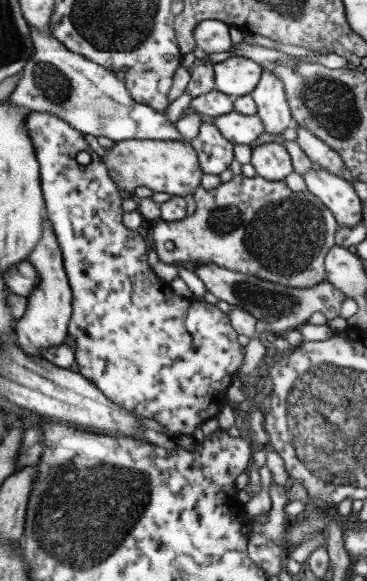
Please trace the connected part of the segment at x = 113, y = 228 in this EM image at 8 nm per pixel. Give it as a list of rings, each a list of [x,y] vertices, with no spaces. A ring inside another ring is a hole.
[[[27,111],[25,123],[31,138],[37,161],[40,163],[40,181],[44,197],[45,219],[51,223],[54,229],[58,244],[62,249],[63,263],[68,280],[72,289],[72,317],[68,325],[68,334],[66,344],[75,354],[78,372],[90,379],[113,403],[120,405],[123,409],[130,411],[140,417],[148,417],[158,420],[167,430],[177,434],[192,434],[197,427],[201,426],[210,418],[217,417],[223,407],[227,407],[227,389],[233,381],[233,377],[238,373],[239,367],[243,365],[245,357],[245,348],[237,340],[238,333],[231,326],[230,318],[223,311],[219,310],[215,304],[196,300],[192,298],[182,298],[175,293],[170,283],[159,278],[152,269],[150,269],[147,260],[147,247],[145,239],[137,230],[129,229],[122,222],[123,200],[121,191],[111,180],[107,167],[102,162],[102,158],[93,151],[84,140],[85,134],[72,128],[69,123],[63,121],[59,116],[52,114],[35,113]],[[79,151],[87,151],[91,156],[88,165],[81,165],[75,160]]]

